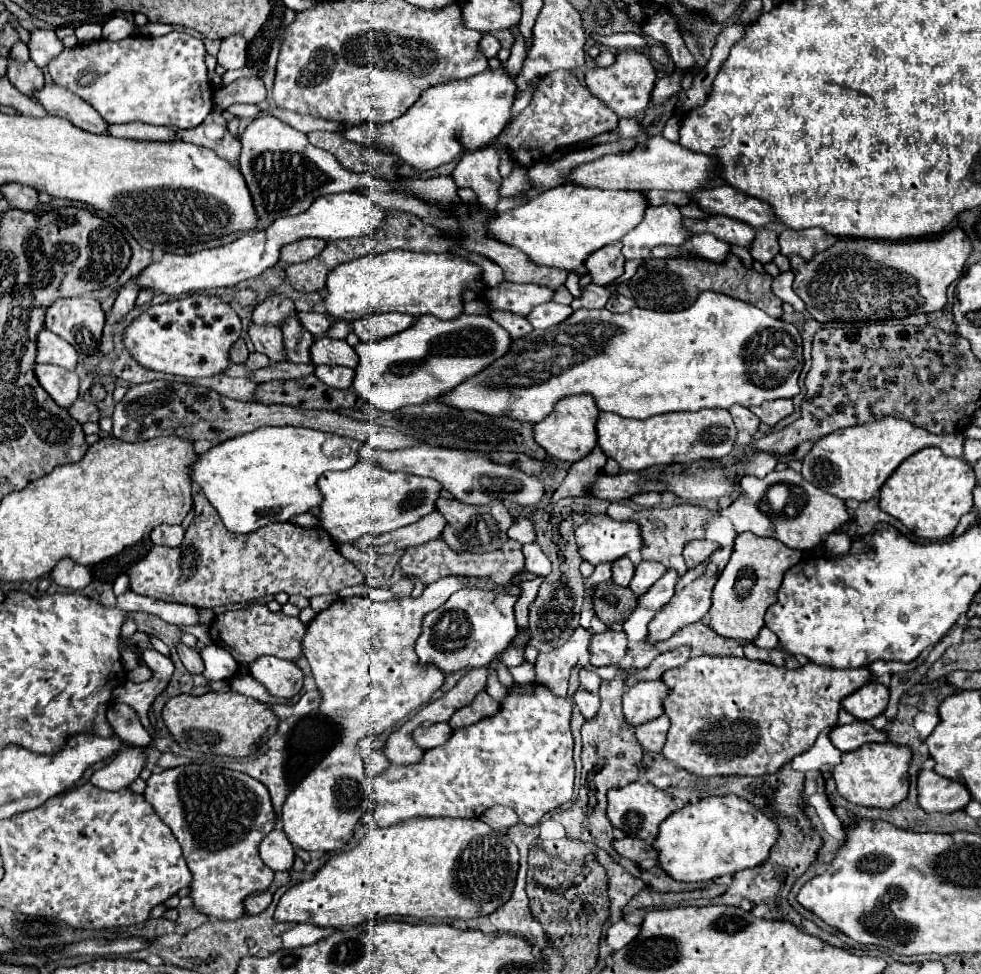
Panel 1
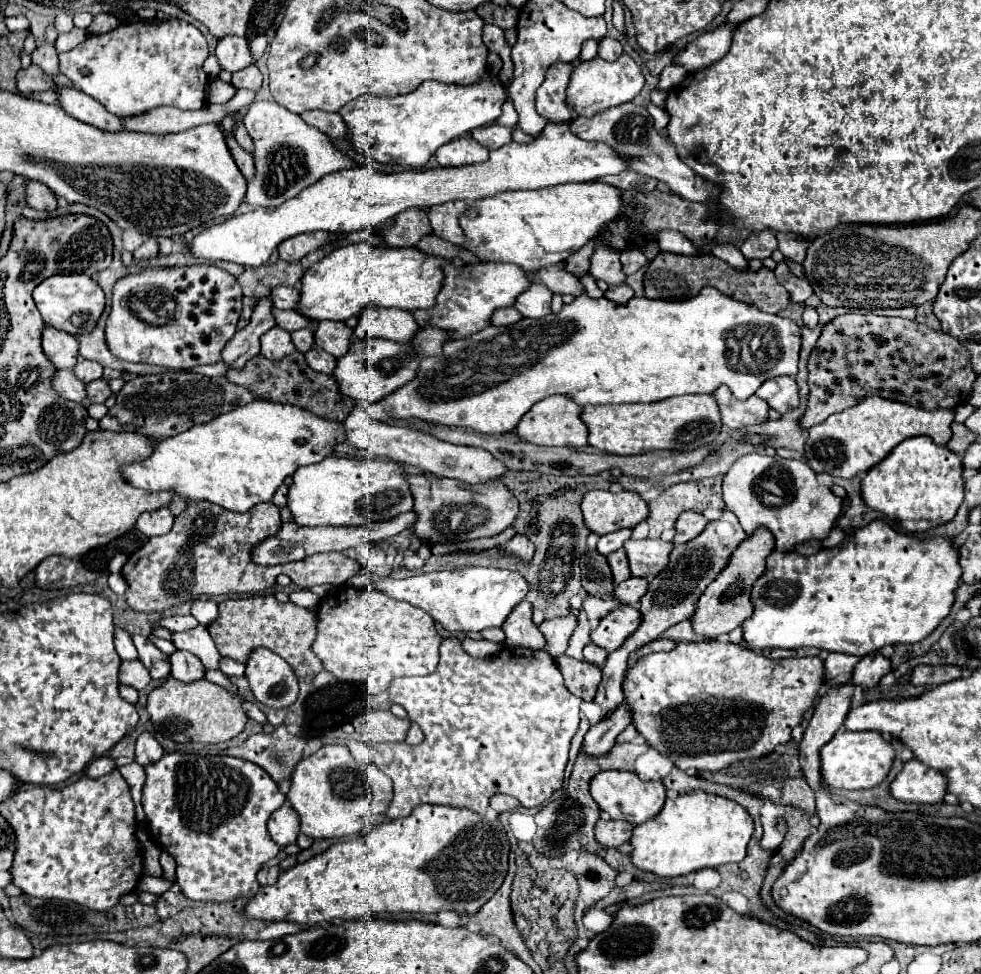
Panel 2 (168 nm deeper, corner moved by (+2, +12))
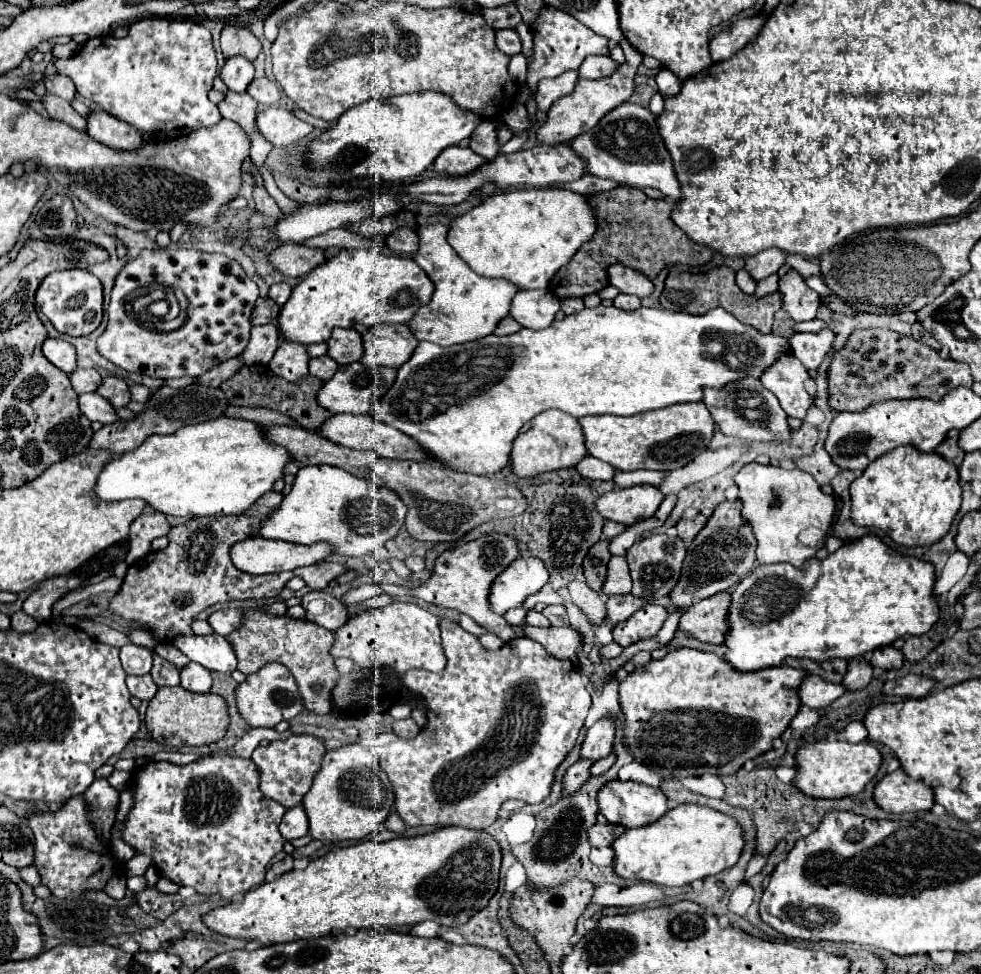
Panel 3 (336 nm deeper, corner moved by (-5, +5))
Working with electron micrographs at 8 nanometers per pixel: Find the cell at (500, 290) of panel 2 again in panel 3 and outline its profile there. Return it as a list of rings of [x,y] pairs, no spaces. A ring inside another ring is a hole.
[[[432,223],[418,229],[420,249],[416,251],[416,263],[432,279],[434,295],[430,303],[420,307],[408,321],[408,327],[418,341],[430,341],[440,347],[468,343],[490,335],[498,321],[508,315],[510,301],[518,291],[514,289],[514,285],[508,285],[502,279],[476,275],[448,245],[446,233],[448,227],[442,223]]]

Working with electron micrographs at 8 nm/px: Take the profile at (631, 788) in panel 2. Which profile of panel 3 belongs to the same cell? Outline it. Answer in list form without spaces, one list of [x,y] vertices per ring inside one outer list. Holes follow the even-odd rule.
[[[618,779],[598,791],[598,807],[610,823],[628,829],[650,825],[668,811],[666,795],[660,789]]]

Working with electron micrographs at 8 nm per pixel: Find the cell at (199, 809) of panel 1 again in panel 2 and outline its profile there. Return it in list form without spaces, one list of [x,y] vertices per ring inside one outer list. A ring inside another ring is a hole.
[[[163,754],[159,762],[145,766],[147,780],[143,786],[143,810],[149,820],[151,838],[177,860],[177,884],[189,900],[229,902],[235,898],[253,898],[259,890],[255,880],[265,862],[277,856],[279,846],[267,834],[269,816],[285,802],[271,776],[253,762],[233,756],[197,756],[197,754]]]

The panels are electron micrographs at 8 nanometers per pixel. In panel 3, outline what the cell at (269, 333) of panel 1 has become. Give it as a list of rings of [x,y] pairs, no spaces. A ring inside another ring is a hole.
[[[282,341],[270,361],[270,369],[286,381],[298,381],[308,375],[308,361],[310,357],[304,345]]]

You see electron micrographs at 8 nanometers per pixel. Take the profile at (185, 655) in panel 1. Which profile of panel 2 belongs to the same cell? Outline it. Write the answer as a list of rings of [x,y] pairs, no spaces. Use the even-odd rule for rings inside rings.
[[[175,650],[169,658],[171,658],[171,676],[173,678],[177,678],[181,682],[193,682],[193,680],[203,678],[205,666],[195,658],[195,654]]]

